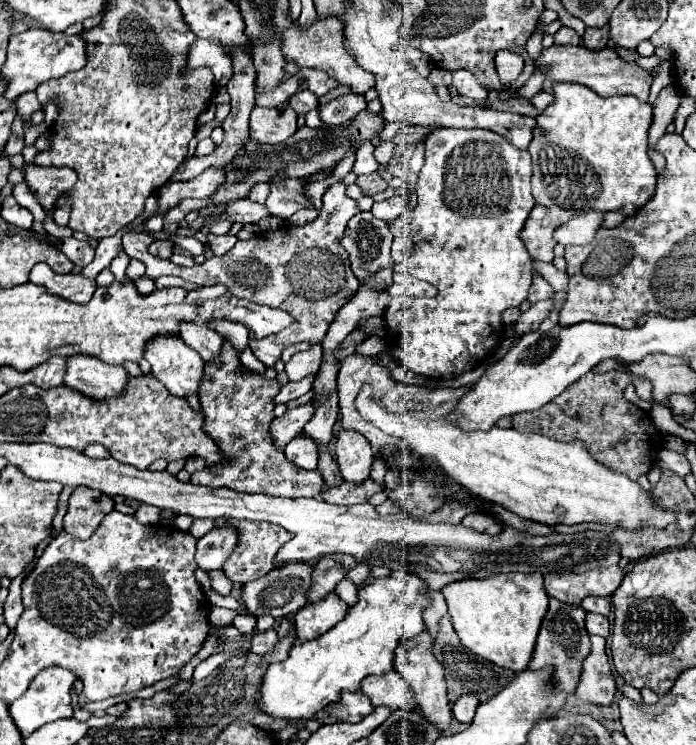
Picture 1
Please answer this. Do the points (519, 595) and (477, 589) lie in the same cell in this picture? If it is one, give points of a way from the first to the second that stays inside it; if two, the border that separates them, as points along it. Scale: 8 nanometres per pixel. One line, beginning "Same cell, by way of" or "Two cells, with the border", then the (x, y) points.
Same cell, by way of (500, 599)

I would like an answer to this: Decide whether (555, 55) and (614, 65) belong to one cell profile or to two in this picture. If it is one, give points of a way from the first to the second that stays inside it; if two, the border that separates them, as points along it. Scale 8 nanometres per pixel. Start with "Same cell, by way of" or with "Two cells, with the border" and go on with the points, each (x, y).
Same cell, by way of (584, 67)

